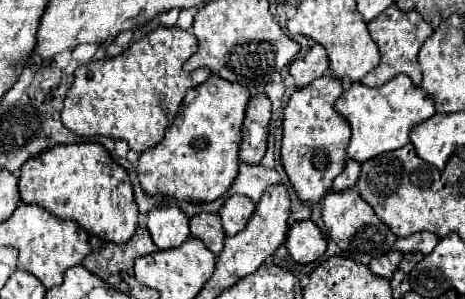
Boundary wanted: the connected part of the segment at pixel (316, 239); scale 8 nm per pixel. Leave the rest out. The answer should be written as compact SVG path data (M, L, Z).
M312 220L294 222L286 236L290 256L300 264L310 264L326 252L326 238Z

